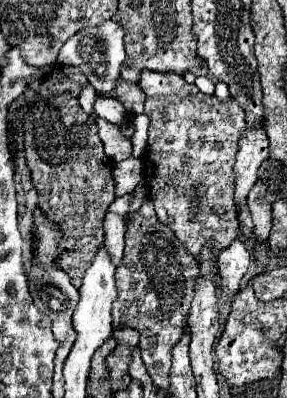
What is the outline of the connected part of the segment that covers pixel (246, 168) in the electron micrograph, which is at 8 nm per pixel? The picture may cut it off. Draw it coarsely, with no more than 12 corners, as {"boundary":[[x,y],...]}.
{"boundary":[[246,128],[234,164],[236,210],[268,158],[264,128]]}

